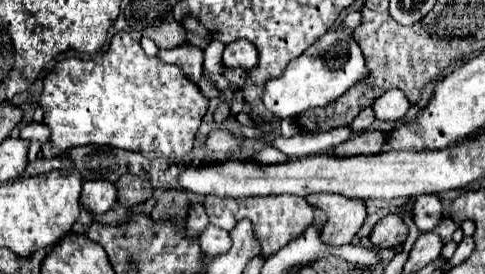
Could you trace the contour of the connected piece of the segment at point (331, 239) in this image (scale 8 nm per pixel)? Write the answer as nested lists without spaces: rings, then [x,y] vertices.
[[[313,194],[307,204],[325,212],[327,222],[321,228],[321,242],[327,246],[345,246],[359,232],[365,220],[363,200],[345,200],[345,196]]]

